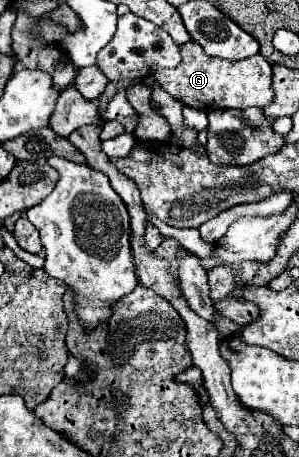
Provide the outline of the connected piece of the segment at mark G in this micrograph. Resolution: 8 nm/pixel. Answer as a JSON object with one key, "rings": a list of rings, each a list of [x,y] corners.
{"rings":[[[188,41],[180,45],[182,61],[174,69],[158,69],[154,79],[166,89],[174,99],[182,101],[188,107],[202,109],[206,113],[216,109],[250,109],[264,107],[272,101],[272,67],[270,63],[254,55],[242,61],[228,61],[210,57],[196,41]]]}

